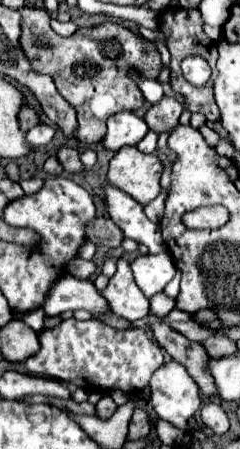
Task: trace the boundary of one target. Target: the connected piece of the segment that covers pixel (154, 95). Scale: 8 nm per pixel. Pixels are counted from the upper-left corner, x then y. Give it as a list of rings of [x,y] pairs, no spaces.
[[[129,69],[131,71],[131,75],[137,79],[137,87],[141,87],[141,91],[145,91],[145,99],[153,105],[153,103],[157,103],[161,97],[163,97],[163,87],[157,83],[157,81],[153,81],[153,79],[145,79],[145,77],[141,77],[141,73],[137,71],[137,69]]]

